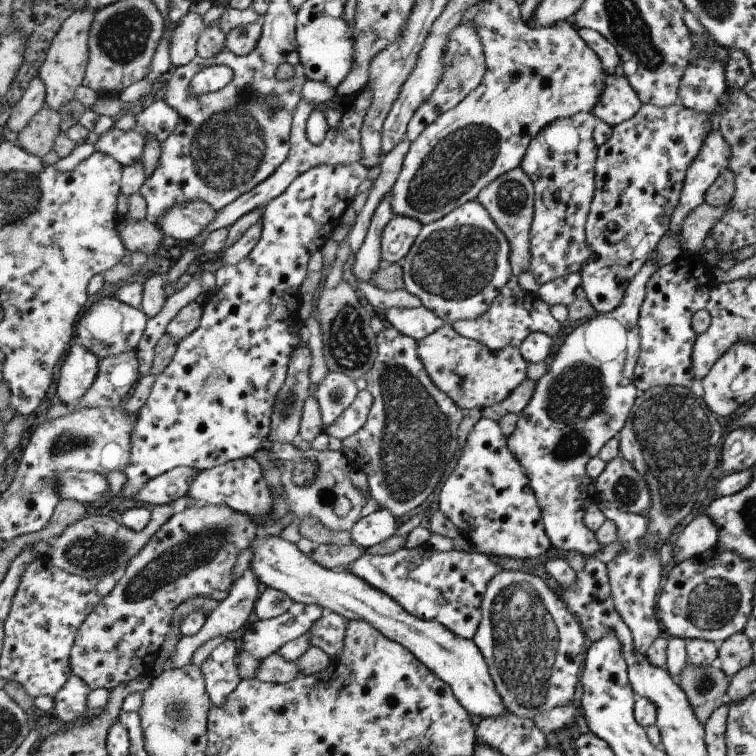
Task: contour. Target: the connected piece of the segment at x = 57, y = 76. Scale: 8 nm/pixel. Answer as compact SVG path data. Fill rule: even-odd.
M77 10L71 18L67 18L61 26L61 30L55 36L51 48L48 50L47 60L40 68L40 76L46 84L47 96L46 106L59 111L71 100L77 99L77 88L83 84L86 78L86 70L90 62L90 32L94 27L95 16L98 10L86 12Z

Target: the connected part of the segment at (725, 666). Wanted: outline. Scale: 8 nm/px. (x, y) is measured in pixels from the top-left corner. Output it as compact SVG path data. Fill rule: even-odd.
M743 632L732 634L717 645L716 665L727 678L752 663L752 650L749 639Z

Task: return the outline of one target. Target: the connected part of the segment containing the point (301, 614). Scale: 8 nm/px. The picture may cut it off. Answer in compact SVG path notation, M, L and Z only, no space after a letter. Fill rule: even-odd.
M294 603L294 605L281 616L269 620L259 618L252 619L252 625L244 632L240 641L240 653L238 654L238 664L242 679L257 677L257 672L265 658L269 658L275 653L279 653L284 644L289 643L309 631L315 623L326 613L319 604Z

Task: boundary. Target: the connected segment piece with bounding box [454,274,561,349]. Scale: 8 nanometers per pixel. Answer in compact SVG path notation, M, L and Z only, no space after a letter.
M514 274L505 284L501 294L495 298L495 304L477 320L460 320L454 327L459 334L487 344L491 349L502 349L506 346L520 348L529 334L542 332L547 336L557 336L561 330L561 324L552 315L550 305L543 301L537 294L528 294L520 291L518 277Z

